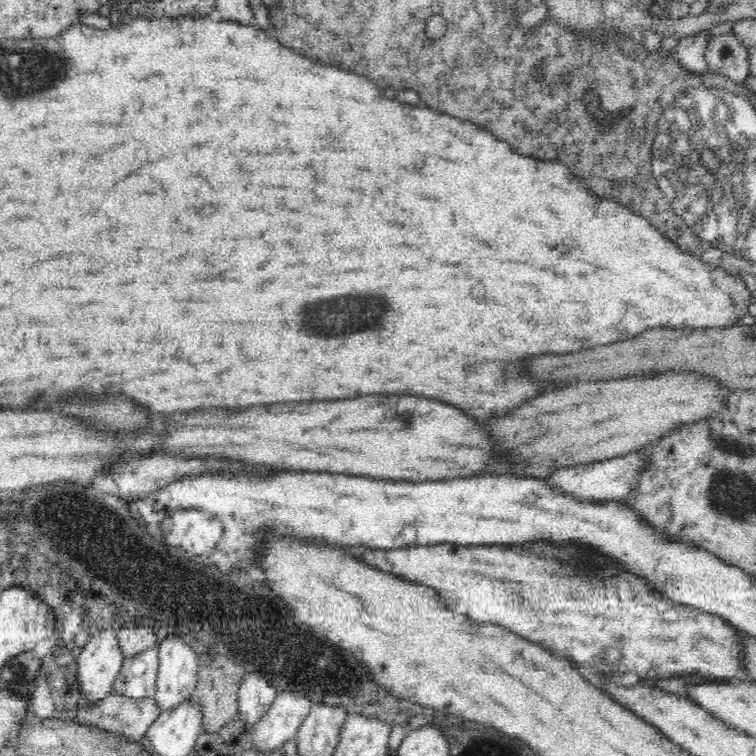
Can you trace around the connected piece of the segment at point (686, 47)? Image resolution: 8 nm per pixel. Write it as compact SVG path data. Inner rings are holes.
M708 29L679 40L676 53L678 53L678 61L685 70L696 73L704 73L709 70L706 50L712 36L714 36L714 30Z

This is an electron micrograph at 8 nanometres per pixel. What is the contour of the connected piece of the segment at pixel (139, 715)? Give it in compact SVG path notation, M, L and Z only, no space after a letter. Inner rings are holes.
M110 694L103 699L98 700L94 708L85 707L80 704L79 707L68 713L69 718L80 725L98 724L102 730L108 730L109 733L117 735L119 732L126 733L130 737L143 737L152 727L152 724L160 717L163 712L162 705L158 703L156 695L134 698L126 695Z

